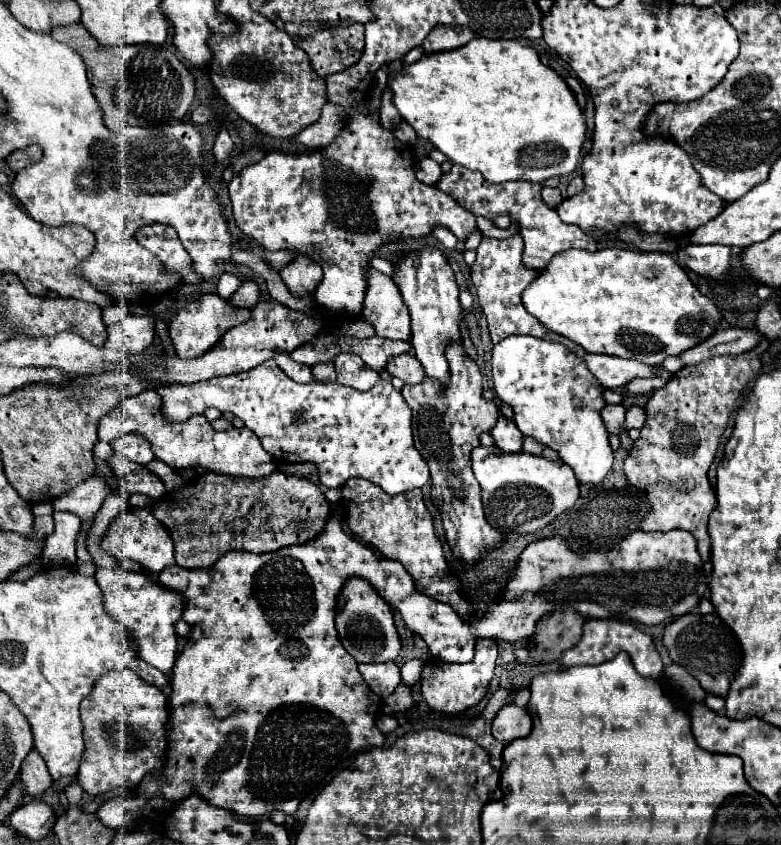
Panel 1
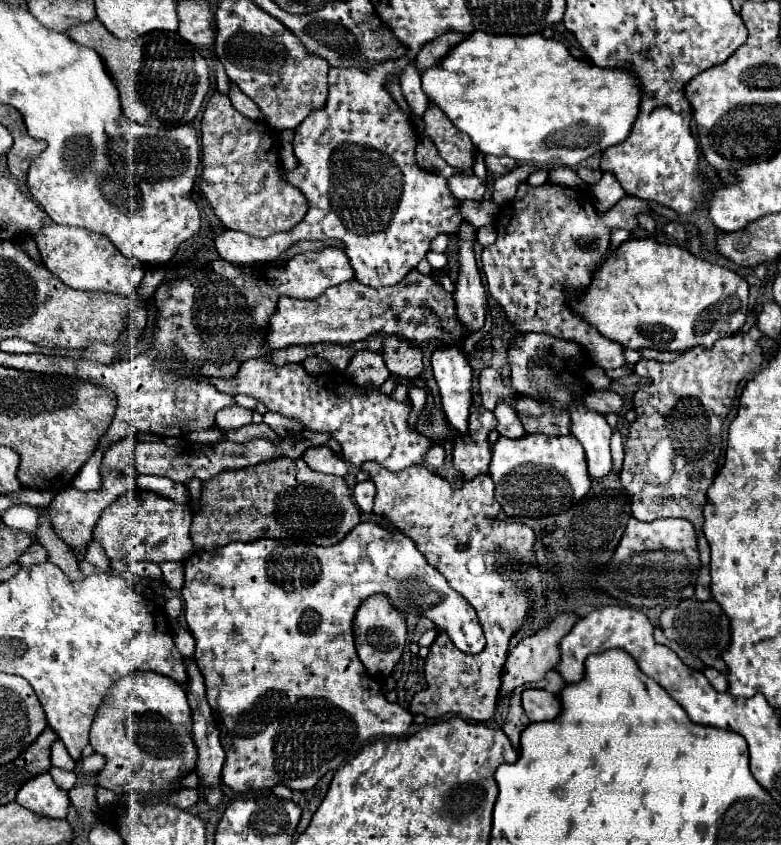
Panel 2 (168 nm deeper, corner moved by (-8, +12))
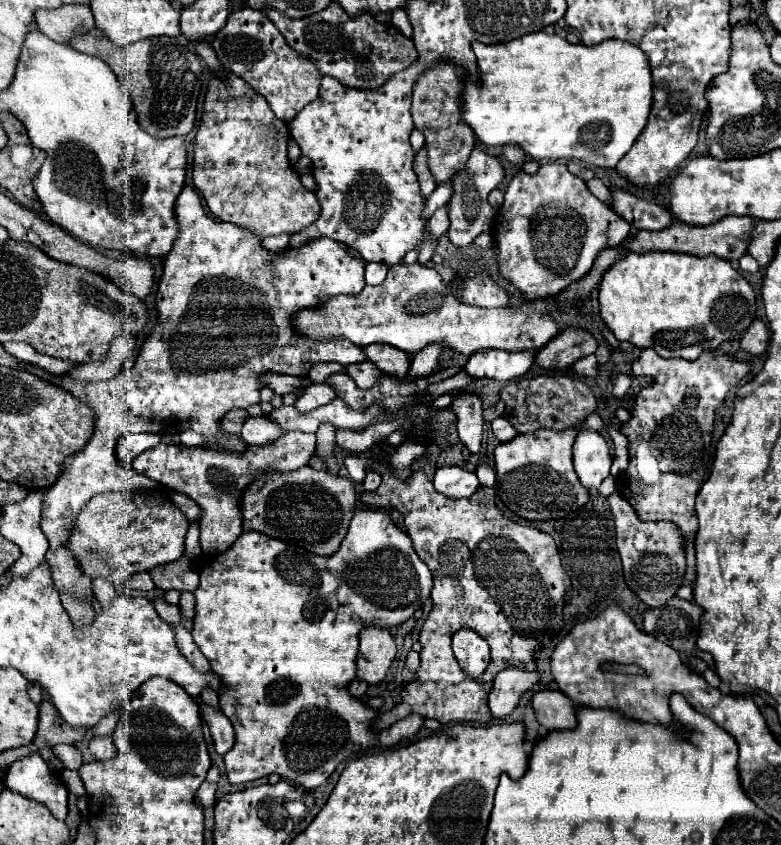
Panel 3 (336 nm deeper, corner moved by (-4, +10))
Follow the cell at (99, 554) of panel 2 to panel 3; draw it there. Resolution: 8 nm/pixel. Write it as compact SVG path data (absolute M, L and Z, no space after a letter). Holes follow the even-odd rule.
M94 578L94 580L92 580L92 590L94 590L96 600L98 600L102 606L108 606L108 604L112 602L112 598L116 596L114 586L112 586L106 578Z

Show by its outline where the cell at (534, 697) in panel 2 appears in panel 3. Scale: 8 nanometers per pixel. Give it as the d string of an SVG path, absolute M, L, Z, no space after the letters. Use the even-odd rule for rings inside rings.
M540 690L532 698L536 720L546 730L568 730L576 726L576 706L560 690Z

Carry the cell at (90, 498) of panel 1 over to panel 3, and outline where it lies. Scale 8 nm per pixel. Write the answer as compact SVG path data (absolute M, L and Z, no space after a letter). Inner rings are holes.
M128 434L128 436L120 438L116 454L118 454L120 462L124 462L128 466L128 464L132 464L132 460L136 456L140 456L148 448L154 448L156 444L160 444L158 434Z

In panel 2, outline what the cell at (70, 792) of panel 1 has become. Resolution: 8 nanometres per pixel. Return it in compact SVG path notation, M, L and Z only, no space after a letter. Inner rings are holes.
M94 752L92 756L88 756L88 758L82 760L82 770L96 774L96 772L100 772L100 768L104 766L104 762L106 762L106 758L104 758L102 754L96 754L96 752Z

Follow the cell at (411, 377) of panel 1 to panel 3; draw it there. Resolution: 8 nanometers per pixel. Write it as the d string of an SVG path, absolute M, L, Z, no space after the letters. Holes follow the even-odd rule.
M372 344L364 348L368 360L372 360L384 374L396 374L396 378L406 378L410 368L410 356L394 346Z

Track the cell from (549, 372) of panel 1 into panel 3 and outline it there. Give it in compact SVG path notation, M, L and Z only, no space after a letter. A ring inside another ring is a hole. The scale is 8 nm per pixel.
M582 428L574 442L574 470L580 482L590 490L598 488L610 474L612 456L604 436L596 430Z

